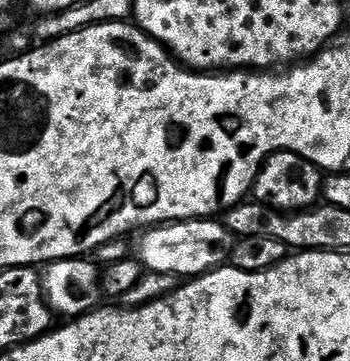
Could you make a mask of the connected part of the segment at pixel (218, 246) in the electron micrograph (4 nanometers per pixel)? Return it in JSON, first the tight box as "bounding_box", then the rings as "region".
{"bounding_box":[135,217,238,280],"region":[[[216,217],[192,218],[186,222],[167,222],[163,226],[154,226],[146,229],[141,238],[141,243],[135,246],[135,254],[142,266],[150,275],[174,274],[177,280],[192,280],[201,274],[209,274],[218,270],[220,266],[230,265],[233,249],[237,246],[238,239],[225,227],[224,221]]]}

